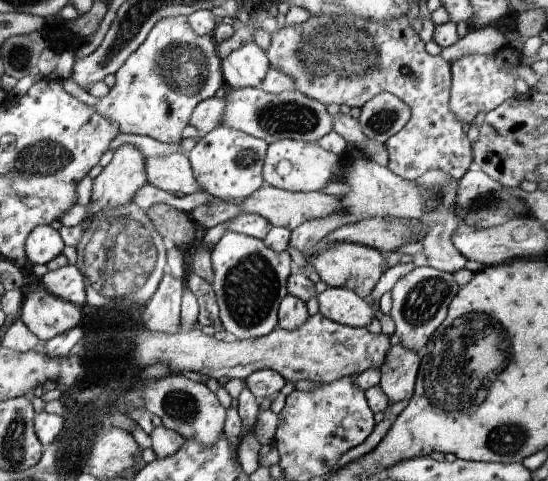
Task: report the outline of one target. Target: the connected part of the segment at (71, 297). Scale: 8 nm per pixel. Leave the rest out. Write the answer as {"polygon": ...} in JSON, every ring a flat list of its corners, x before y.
{"polygon":[[67,265,57,270,47,272,39,278,40,284,49,289,55,296,73,304,86,303,86,275,78,268,78,265]]}

